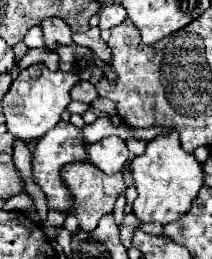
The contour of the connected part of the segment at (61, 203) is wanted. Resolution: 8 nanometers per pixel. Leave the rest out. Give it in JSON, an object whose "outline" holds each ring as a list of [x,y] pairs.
{"outline":[[[59,122],[53,130],[49,130],[49,134],[45,134],[45,138],[41,138],[37,142],[35,154],[33,154],[33,178],[37,180],[37,184],[41,186],[41,190],[47,196],[49,208],[57,208],[61,212],[67,212],[71,208],[71,194],[67,192],[65,184],[61,182],[59,170],[63,164],[69,162],[83,162],[87,158],[87,150],[85,150],[85,140],[81,136],[81,130],[77,132],[77,128],[71,122]]]}

